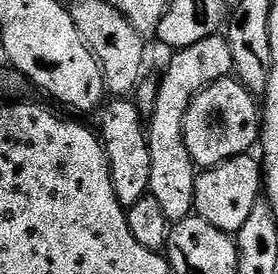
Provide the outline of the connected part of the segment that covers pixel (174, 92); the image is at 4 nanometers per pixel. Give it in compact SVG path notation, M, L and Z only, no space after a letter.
M217 34L210 38L202 38L202 42L194 42L194 46L173 51L172 61L164 72L164 77L158 80L158 98L154 102L154 110L146 124L148 133L148 149L150 150L150 186L148 191L158 198L158 206L166 214L169 222L184 220L193 215L194 208L190 203L190 176L180 172L176 164L164 161L164 143L167 140L181 139L184 131L184 115L192 105L193 98L203 88L219 80L229 79L233 75L233 63L230 46L223 35Z

